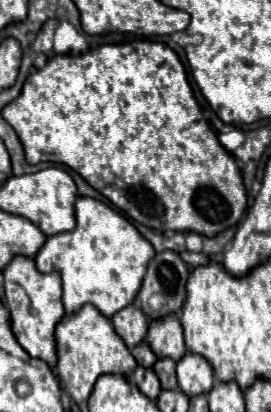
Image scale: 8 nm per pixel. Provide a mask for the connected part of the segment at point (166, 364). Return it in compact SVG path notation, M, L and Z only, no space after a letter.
M158 358L154 364L154 370L162 382L164 388L168 390L176 390L178 382L176 382L176 362L172 358Z

